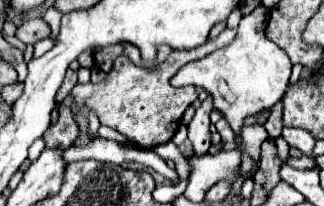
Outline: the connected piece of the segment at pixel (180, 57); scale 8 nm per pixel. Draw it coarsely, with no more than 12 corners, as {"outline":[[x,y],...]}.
{"outline":[[226,28],[150,68],[126,56],[98,84],[72,90],[74,108],[138,148],[164,144],[198,98],[170,78],[228,46]]}

